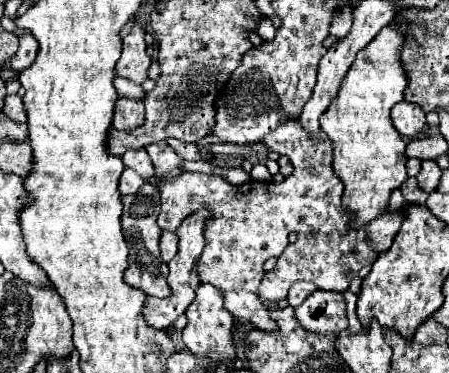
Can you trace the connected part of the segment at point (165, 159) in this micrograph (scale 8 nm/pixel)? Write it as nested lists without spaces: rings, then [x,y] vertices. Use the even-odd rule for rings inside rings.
[[[159,141],[155,145],[147,145],[145,147],[153,165],[155,165],[155,177],[157,177],[157,185],[181,175],[181,163],[183,159],[173,151],[167,141]]]

